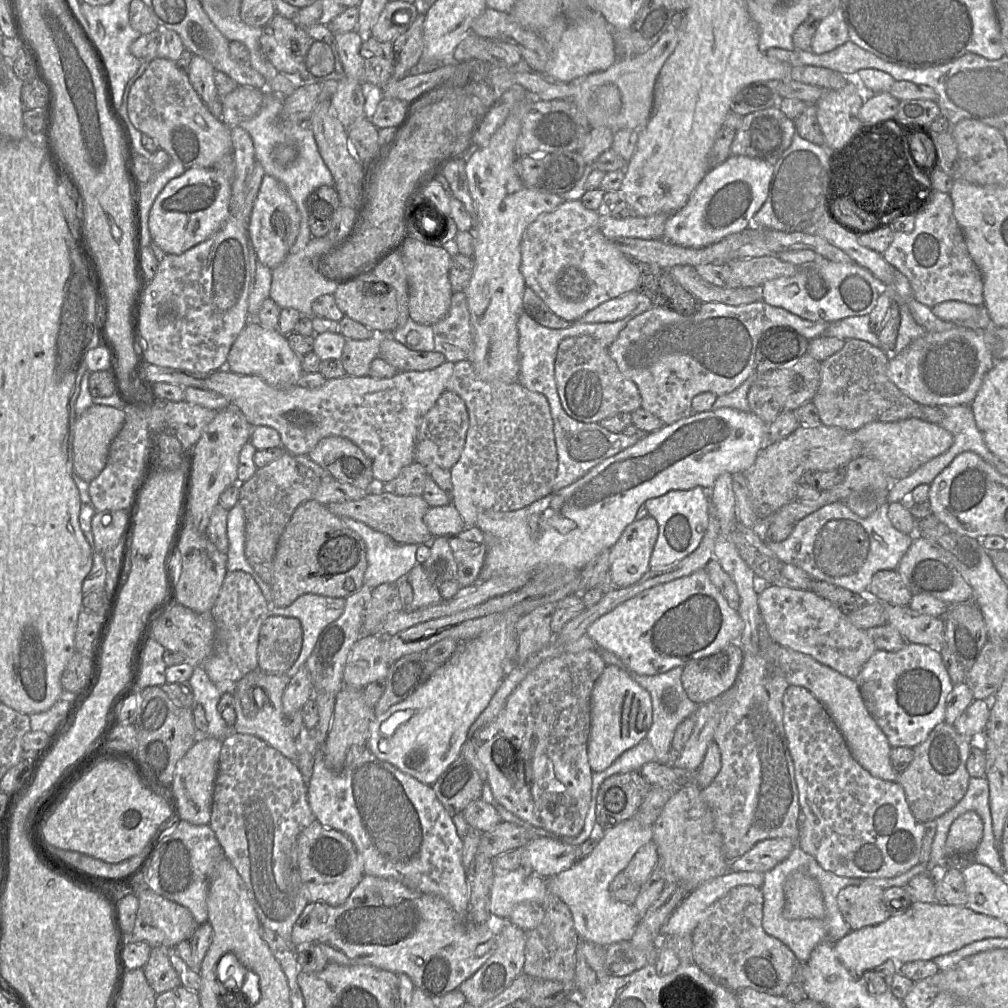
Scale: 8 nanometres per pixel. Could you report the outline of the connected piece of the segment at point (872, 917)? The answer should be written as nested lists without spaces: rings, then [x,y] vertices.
[[[872,884],[847,885],[837,894],[837,905],[851,930],[885,921],[890,914],[883,901],[883,889]]]

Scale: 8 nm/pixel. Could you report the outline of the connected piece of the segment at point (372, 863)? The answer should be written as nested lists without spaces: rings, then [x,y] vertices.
[[[319,748],[315,752],[313,771],[308,782],[307,797],[311,811],[315,817],[314,820],[317,820],[325,827],[330,827],[342,832],[352,841],[362,862],[364,875],[392,878],[413,890],[439,896],[450,904],[461,919],[468,920],[469,889],[466,880],[466,870],[462,864],[463,839],[458,836],[452,816],[448,814],[442,803],[438,800],[431,785],[424,784],[411,775],[399,770],[392,764],[377,758],[367,748],[364,748],[358,757],[347,764],[343,770],[340,772],[334,772],[325,763],[323,748]]]

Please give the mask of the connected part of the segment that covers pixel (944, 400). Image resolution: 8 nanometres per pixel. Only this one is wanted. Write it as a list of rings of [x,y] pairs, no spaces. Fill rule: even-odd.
[[[956,327],[945,332],[925,332],[899,354],[890,355],[887,362],[887,375],[903,394],[920,405],[931,407],[968,406],[976,397],[984,376],[996,362],[991,348],[985,341],[983,331]]]

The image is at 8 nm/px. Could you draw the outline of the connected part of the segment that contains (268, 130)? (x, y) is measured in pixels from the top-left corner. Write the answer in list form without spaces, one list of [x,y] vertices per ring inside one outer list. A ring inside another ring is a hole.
[[[268,88],[262,91],[267,94],[267,97],[260,111],[254,117],[242,121],[238,126],[246,130],[251,136],[256,161],[263,166],[267,175],[274,177],[284,185],[297,206],[300,214],[300,228],[298,236],[289,252],[290,254],[295,254],[304,249],[312,238],[306,208],[308,196],[320,186],[326,185],[335,187],[335,181],[320,155],[314,132],[309,123],[283,122],[280,119],[280,113],[283,109],[283,98],[287,96],[271,95],[271,90]],[[280,143],[295,143],[298,147],[298,156],[289,166],[282,166],[272,158],[273,148]]]

